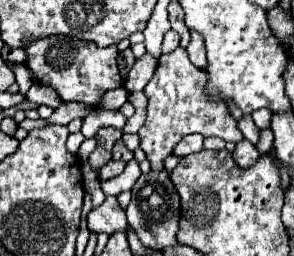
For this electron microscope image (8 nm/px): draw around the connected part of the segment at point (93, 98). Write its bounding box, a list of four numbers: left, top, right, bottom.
[24,35,122,107]

